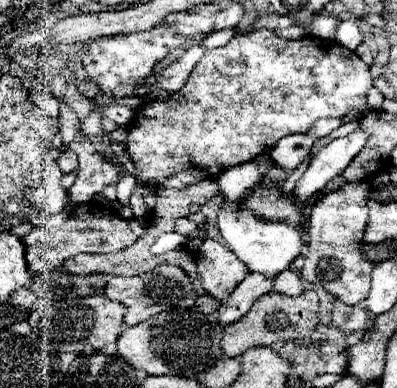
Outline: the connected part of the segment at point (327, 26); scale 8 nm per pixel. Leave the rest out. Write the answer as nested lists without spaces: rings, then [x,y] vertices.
[[[321,16],[321,18],[317,18],[315,22],[313,22],[313,36],[319,36],[319,38],[325,38],[325,40],[333,40],[333,36],[335,36],[335,28],[337,28],[337,24],[339,24],[339,20],[337,18],[333,18],[333,16]]]

